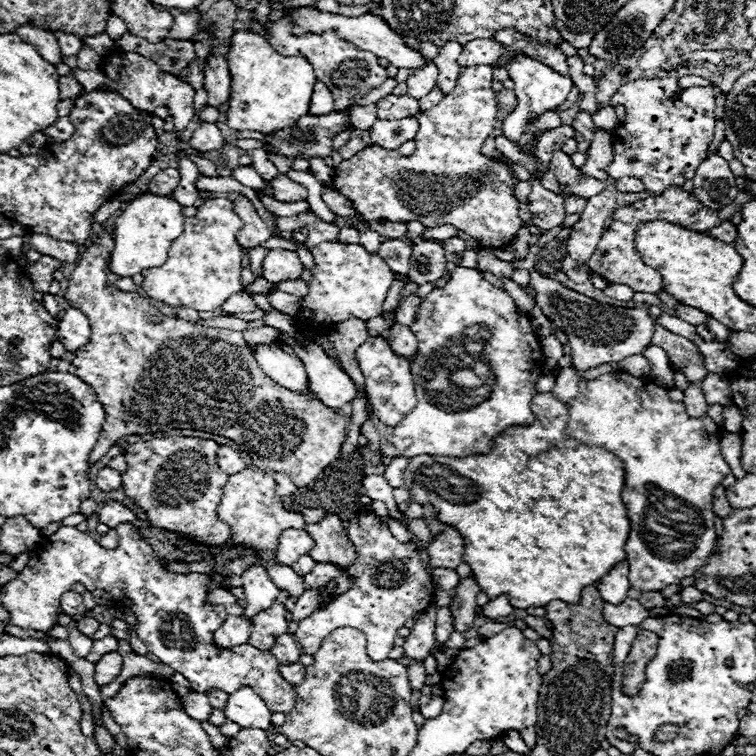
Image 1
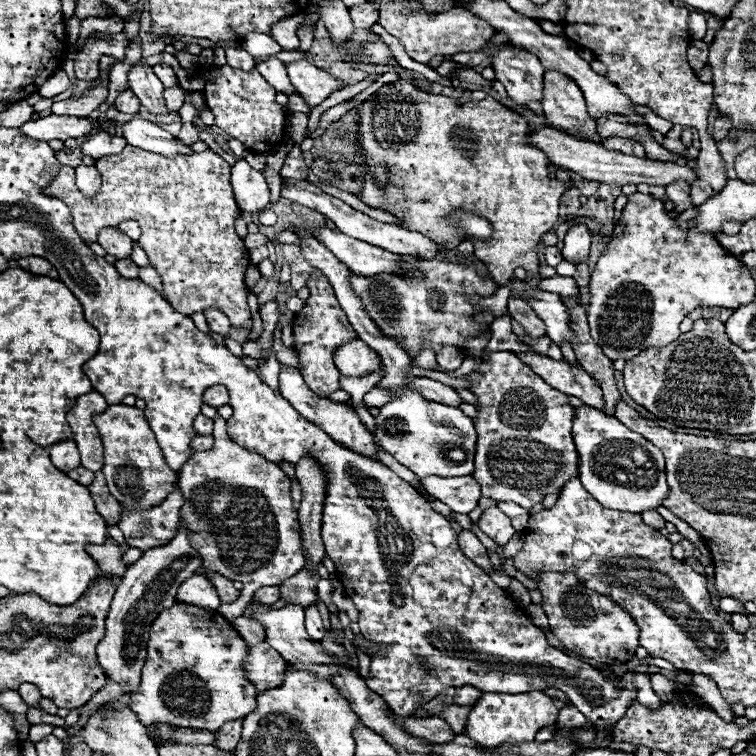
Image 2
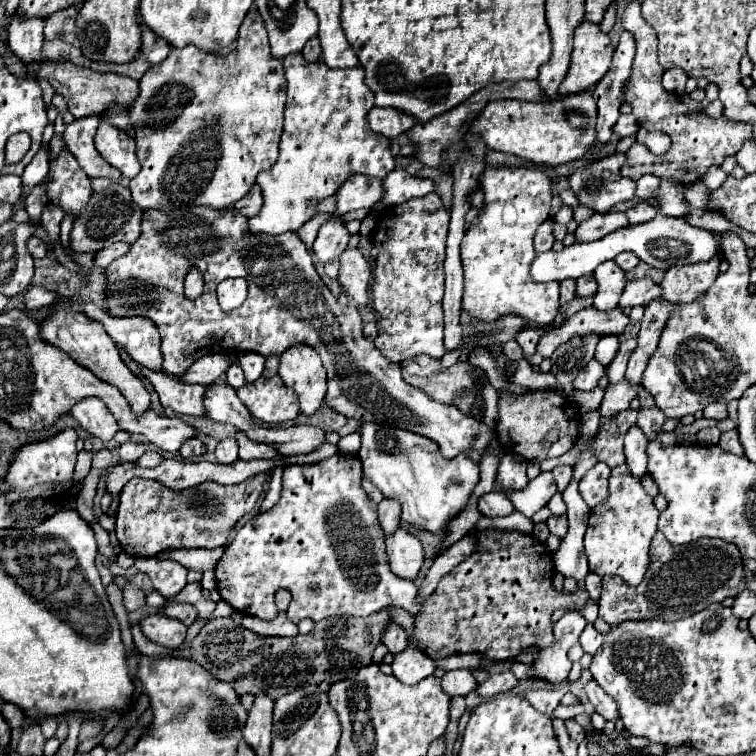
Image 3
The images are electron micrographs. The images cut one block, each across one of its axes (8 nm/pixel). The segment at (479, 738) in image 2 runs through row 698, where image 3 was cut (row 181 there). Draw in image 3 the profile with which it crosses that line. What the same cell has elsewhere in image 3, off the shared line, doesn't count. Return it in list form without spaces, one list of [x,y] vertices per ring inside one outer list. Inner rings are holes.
[[[488,164],[482,172],[480,188],[484,190],[484,206],[462,240],[462,308],[482,322],[496,322],[506,314],[518,314],[528,322],[549,324],[560,307],[559,283],[532,282],[528,270],[534,260],[534,232],[550,216],[552,178],[528,166]]]

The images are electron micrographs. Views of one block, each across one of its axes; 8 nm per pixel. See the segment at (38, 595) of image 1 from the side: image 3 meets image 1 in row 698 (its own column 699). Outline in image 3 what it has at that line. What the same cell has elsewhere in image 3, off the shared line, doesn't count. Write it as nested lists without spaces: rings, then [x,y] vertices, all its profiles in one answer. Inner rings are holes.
[[[722,254],[710,262],[698,262],[688,266],[672,266],[666,270],[660,286],[662,300],[668,302],[694,302],[702,292],[706,292],[718,276]]]

